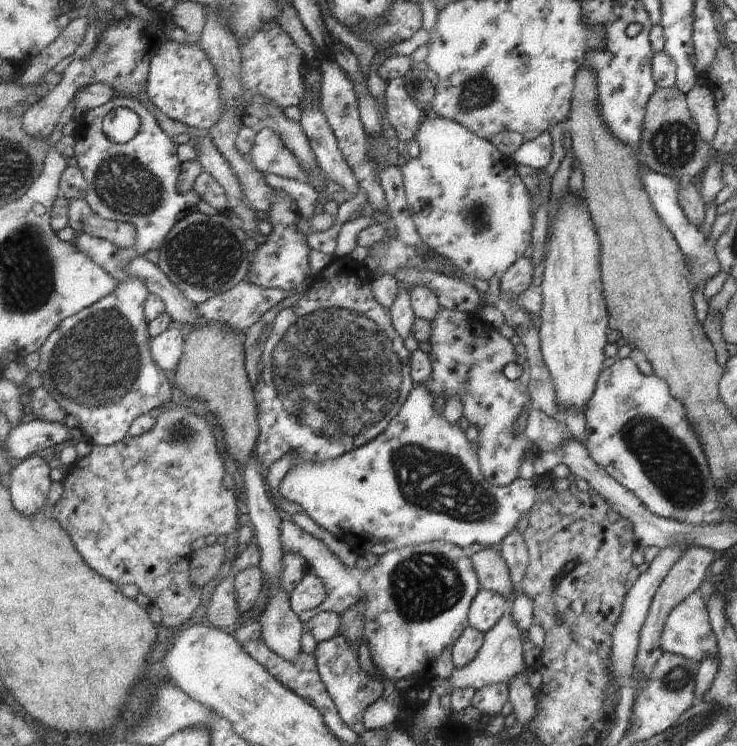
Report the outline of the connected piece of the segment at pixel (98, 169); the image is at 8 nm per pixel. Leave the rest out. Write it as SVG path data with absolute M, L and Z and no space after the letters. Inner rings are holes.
M113 98L111 102L104 104L102 107L95 107L93 110L87 111L78 121L77 130L73 136L77 139L76 145L76 160L79 170L85 175L88 180L88 189L85 200L89 206L100 217L110 221L126 222L135 225L137 244L132 249L116 249L113 242L101 237L92 237L88 234L75 235L72 243L83 251L90 259L97 261L108 273L118 273L124 271L125 268L132 262L132 257L143 257L147 254L147 250L160 250L166 242L167 235L170 234L173 227L185 216L194 213L197 210L197 204L203 200L199 193L195 190L182 193L177 190L177 182L181 176L182 160L178 155L178 144L175 144L157 124L157 118L149 112L139 99L121 99ZM127 107L133 112L136 112L141 119L142 125L137 136L128 143L113 142L102 129L104 118L110 112Z

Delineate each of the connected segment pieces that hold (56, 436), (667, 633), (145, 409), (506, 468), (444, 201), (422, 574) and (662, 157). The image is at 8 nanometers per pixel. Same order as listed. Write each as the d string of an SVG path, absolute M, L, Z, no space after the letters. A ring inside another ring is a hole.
M37 418L13 428L10 439L6 442L6 449L15 460L26 459L49 446L63 444L67 440L71 442L71 438L73 434L64 421L49 422Z
M691 593L682 603L671 609L660 634L660 647L663 653L673 653L697 664L704 656L713 655L717 657L716 638L709 626L705 608L706 604L703 604L699 594Z
M121 277L121 282L113 293L65 319L39 352L41 364L37 371L43 379L42 386L53 395L67 414L76 416L81 421L81 428L90 436L87 442L91 446L108 447L121 442L130 434L135 419L149 414L155 408L169 407L175 400L176 392L173 392L167 380L169 373L159 368L151 352L152 340L149 338L149 320L145 312L150 294L150 288L141 277Z
M441 307L432 320L432 335L428 340L430 343L430 354L432 360L433 372L431 378L422 384L427 387L435 397L443 399L457 396L462 402L462 416L466 417L468 422L479 429L477 436L478 448L477 456L480 458L483 474L486 479L494 485L510 485L521 478L520 469L526 459L535 461L539 459L539 450L532 440L523 432L515 432L517 418L521 412L532 401L530 395L530 376L531 367L527 356L517 354L515 345L511 344L499 329L492 328L482 323L478 313L464 313L459 309L450 309ZM515 362L523 368L523 374L514 381L509 380L503 374L503 368L507 364Z
M428 113L419 129L417 142L419 156L401 163L411 218L416 224L417 232L427 247L448 258L471 281L487 280L485 304L497 306L502 294L500 280L527 252L533 232L534 200L519 176L517 162L511 155L501 152L489 139L481 138L458 122L431 113Z
M289 516L283 518L281 527L286 554L291 551L301 553L308 560L308 570L325 582L328 597L326 602L319 606L319 613L329 610L341 615L355 603L364 602L364 638L368 643L372 662L384 678L396 682L401 678L415 676L417 682L413 687L427 681L433 676L434 666L442 652L446 648L453 648L456 640L470 626L470 606L483 586L472 558L465 554L463 547L441 541L403 547L381 555L373 568L365 570L357 566L345 566L319 538L299 528Z
M677 87L655 89L644 106L642 129L638 142L638 160L654 173L676 180L699 174L714 150L698 133L695 121L689 114L685 95Z

